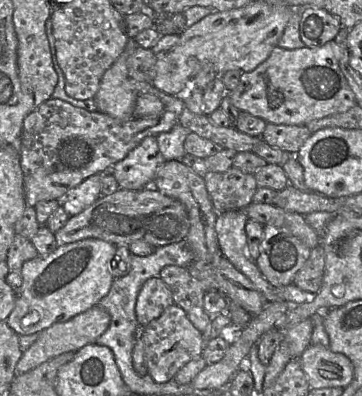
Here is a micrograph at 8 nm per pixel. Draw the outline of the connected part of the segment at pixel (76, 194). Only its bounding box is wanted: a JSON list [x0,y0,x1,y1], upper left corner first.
[60,174,101,217]

